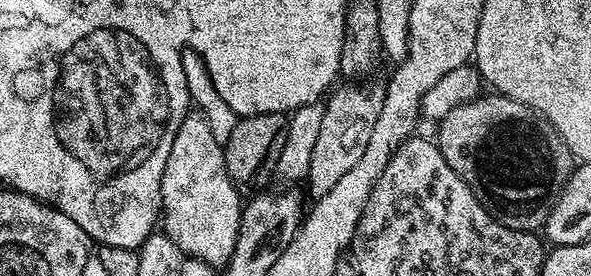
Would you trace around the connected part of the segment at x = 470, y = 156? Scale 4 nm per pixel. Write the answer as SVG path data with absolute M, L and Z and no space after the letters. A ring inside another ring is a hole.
M480 94L474 100L457 106L457 110L449 110L449 114L445 114L445 118L439 121L437 143L445 162L449 162L452 170L482 199L497 222L513 230L535 232L546 225L561 185L570 178L573 157L571 151L559 139L559 135L531 109L508 96L490 95Z

